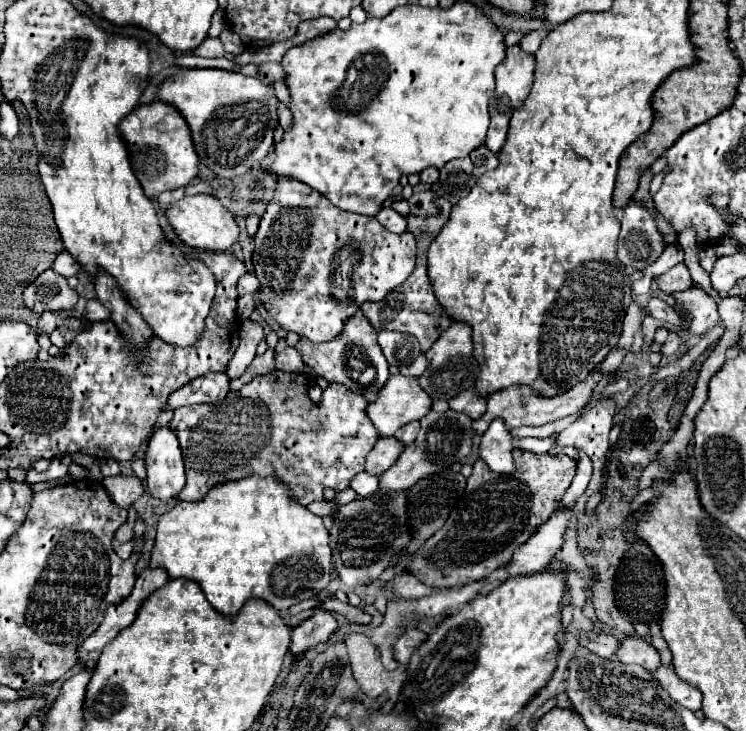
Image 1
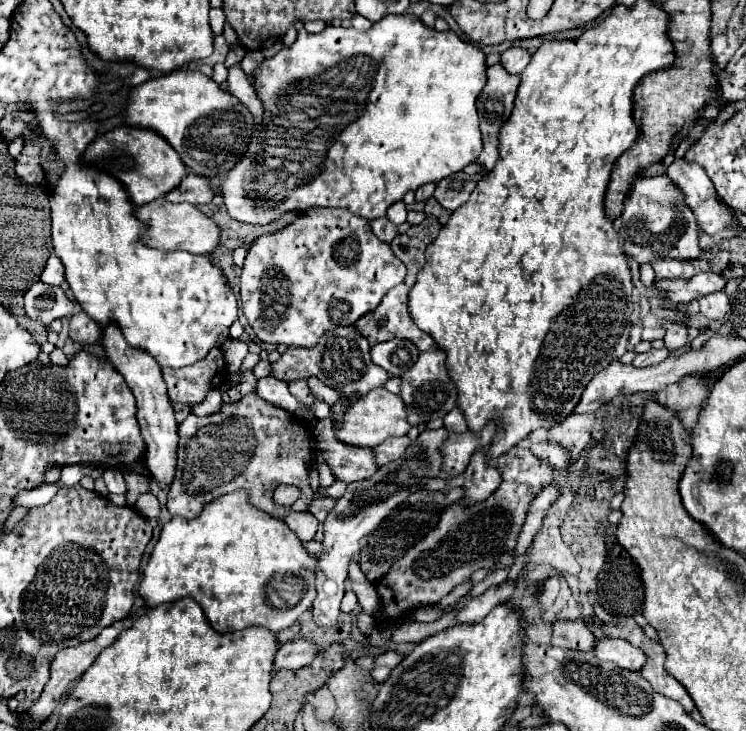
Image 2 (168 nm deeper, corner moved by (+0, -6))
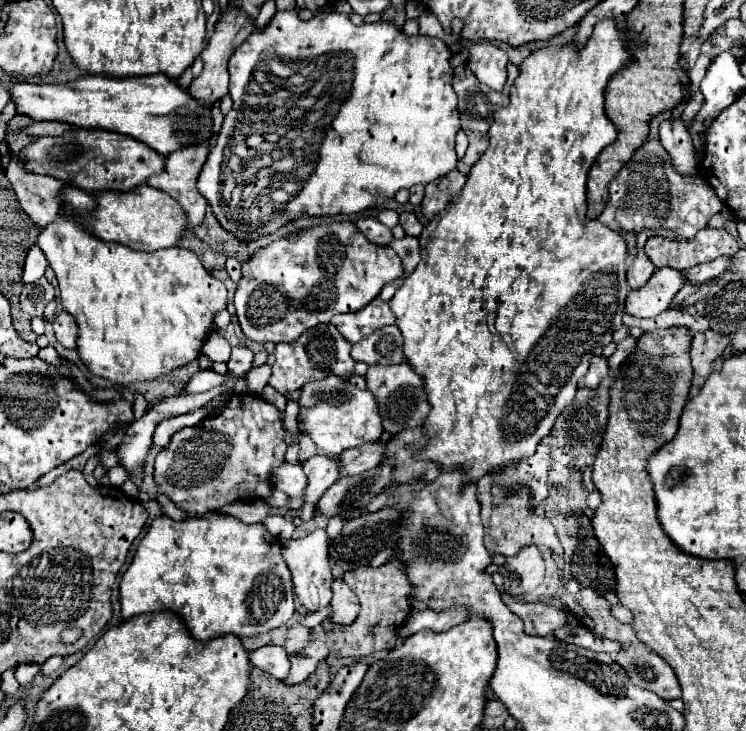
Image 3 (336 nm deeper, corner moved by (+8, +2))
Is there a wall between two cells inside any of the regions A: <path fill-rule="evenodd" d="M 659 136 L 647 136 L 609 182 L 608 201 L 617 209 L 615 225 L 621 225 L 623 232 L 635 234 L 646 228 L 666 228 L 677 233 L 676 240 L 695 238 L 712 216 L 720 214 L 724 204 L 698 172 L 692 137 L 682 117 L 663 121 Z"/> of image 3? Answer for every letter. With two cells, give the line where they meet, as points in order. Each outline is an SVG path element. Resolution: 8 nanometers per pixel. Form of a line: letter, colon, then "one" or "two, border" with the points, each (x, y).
A: two, border (660, 137), (662, 147), (670, 157), (671, 164), (676, 169), (686, 174), (697, 173)

